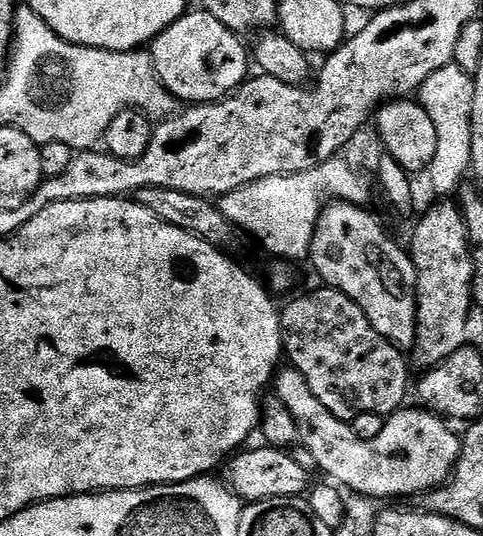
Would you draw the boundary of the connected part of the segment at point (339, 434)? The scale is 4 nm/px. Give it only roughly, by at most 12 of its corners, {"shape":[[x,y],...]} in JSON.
{"shape":[[290,365],[273,395],[348,492],[419,497],[450,480],[460,436],[426,409],[362,439]]}

